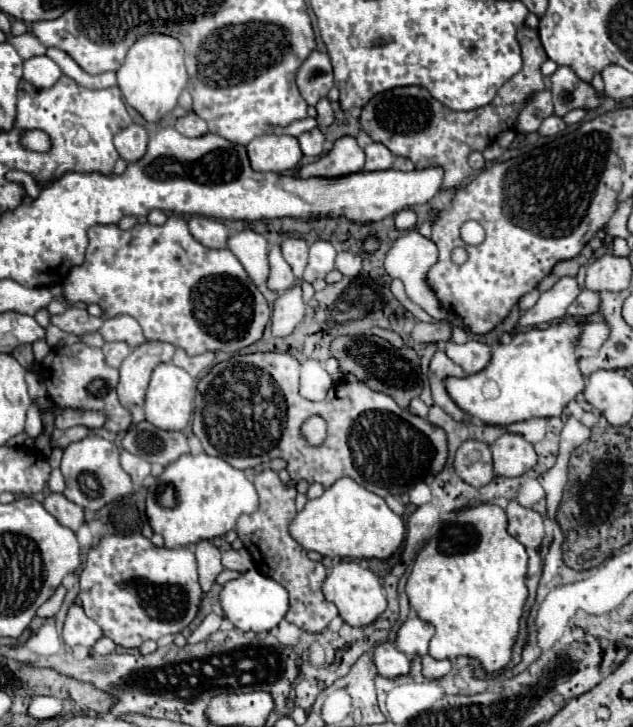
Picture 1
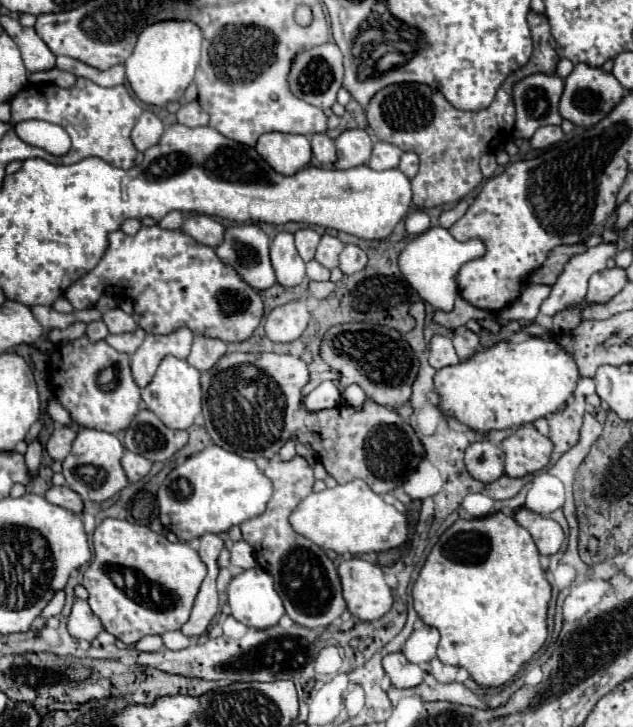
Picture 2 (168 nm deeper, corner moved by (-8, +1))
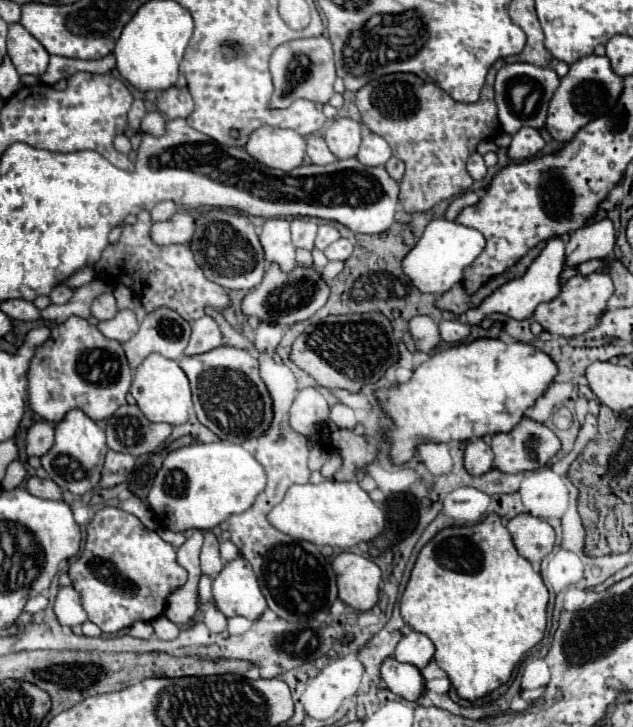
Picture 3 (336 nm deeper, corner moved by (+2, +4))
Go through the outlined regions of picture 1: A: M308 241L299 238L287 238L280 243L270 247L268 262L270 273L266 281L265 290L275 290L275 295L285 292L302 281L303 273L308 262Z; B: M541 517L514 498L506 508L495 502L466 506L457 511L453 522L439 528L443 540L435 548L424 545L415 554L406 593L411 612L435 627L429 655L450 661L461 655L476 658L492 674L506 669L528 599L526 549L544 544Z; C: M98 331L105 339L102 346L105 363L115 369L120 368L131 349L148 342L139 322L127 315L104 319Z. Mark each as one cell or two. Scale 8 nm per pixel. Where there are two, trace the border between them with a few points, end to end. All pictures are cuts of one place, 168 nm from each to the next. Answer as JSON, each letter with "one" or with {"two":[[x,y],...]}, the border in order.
{"A":{"two":[[280,245],[279,249],[282,258],[290,267],[297,281]]},"B":{"two":[[504,508],[507,519],[506,530],[525,549]]},"C":{"two":[[105,341],[124,341],[132,348]]}}

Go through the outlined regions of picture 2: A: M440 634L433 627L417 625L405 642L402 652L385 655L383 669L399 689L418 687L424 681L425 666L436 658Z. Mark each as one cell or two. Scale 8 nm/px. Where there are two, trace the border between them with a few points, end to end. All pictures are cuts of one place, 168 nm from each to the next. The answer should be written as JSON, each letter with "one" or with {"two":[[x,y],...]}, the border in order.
{"A":{"two":[[402,652],[408,660],[424,667]]}}

